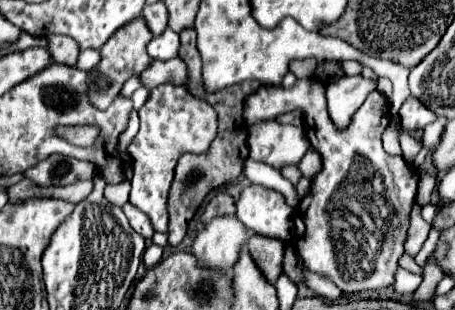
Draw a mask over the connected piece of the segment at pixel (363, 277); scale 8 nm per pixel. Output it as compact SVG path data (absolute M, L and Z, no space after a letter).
M298 80L292 88L260 88L250 94L244 102L244 120L258 124L292 110L304 112L304 132L322 156L322 170L294 210L294 246L306 270L326 276L344 294L394 286L420 174L402 156L390 156L382 148L380 138L390 124L388 100L378 90L370 92L348 128L338 130L326 110L324 84L300 84Z

